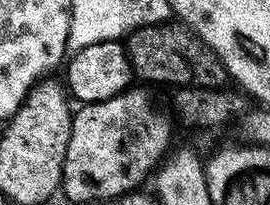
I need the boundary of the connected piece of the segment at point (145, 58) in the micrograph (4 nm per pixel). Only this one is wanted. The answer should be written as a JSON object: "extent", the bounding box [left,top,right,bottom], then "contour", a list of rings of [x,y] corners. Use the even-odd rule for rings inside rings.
{"extent":[126,22,226,88],"contour":[[[165,22],[137,28],[127,37],[126,43],[128,60],[132,63],[133,70],[152,84],[215,88],[223,85],[223,80],[226,80],[224,63],[216,57],[216,53],[199,36],[179,23]]]}

